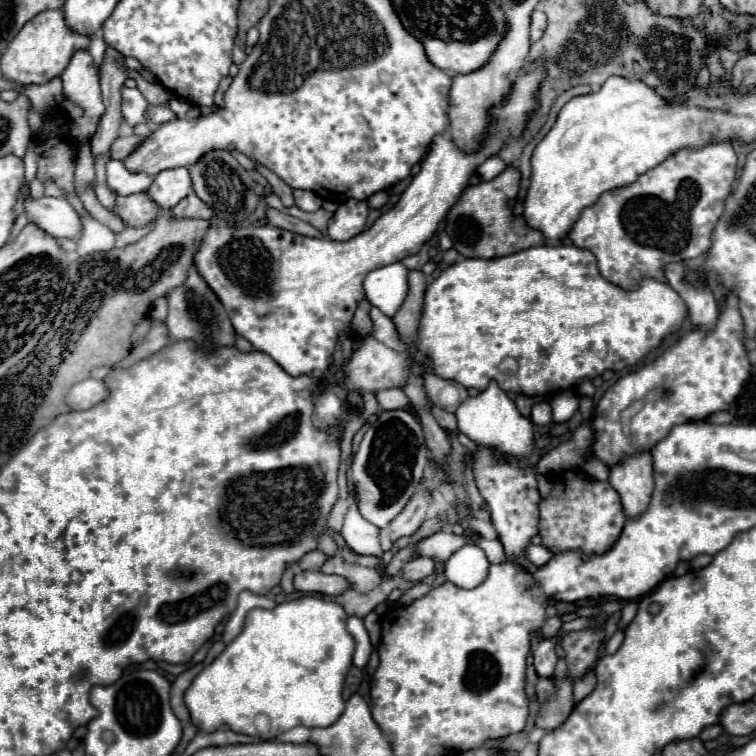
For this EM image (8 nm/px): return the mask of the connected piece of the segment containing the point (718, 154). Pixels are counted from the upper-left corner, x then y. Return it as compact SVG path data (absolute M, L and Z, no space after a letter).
M730 142L708 144L700 150L680 150L660 166L642 174L636 182L604 192L592 206L584 208L568 238L574 246L590 250L598 260L600 274L624 288L636 290L644 278L666 282L664 266L696 258L712 246L712 230L724 212L724 202L736 178L736 152Z

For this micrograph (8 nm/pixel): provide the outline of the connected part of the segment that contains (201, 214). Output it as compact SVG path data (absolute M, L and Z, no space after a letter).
M188 194L180 204L176 204L172 208L172 216L176 218L206 218L210 220L214 214L212 210L208 210L208 206L204 206L204 202L200 202L200 198L196 198L196 194Z

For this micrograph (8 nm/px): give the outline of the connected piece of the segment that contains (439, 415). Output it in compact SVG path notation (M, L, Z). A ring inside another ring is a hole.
M436 406L430 408L430 414L436 418L436 422L438 422L444 430L448 430L448 432L454 432L454 430L456 430L456 416L454 416L454 414L450 414L450 412L442 410L442 408L436 408Z

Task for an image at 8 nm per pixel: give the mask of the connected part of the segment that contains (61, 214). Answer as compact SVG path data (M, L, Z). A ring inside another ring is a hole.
M44 196L40 200L24 202L28 222L34 222L54 238L72 238L76 240L82 232L82 220L78 224L78 212L70 206L66 198Z

